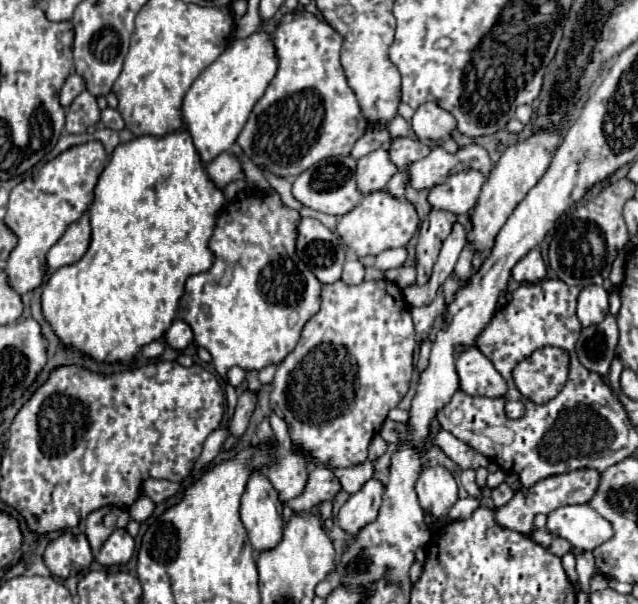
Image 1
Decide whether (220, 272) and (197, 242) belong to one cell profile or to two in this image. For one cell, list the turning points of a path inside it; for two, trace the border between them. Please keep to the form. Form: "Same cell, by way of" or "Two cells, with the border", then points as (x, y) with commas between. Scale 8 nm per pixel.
Two cells, with the border (177, 317), (179, 303), (188, 278), (202, 272), (207, 272), (214, 263), (215, 254), (210, 250), (209, 241), (214, 233), (218, 216)

